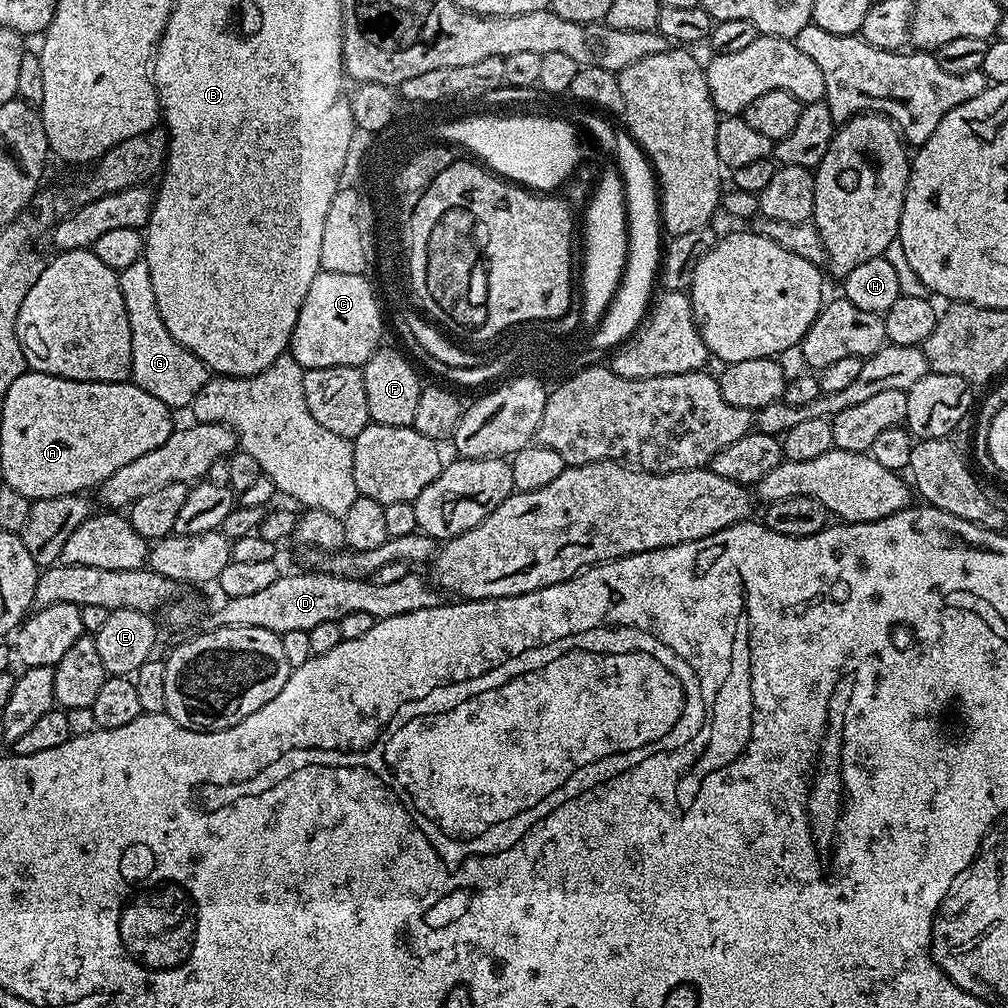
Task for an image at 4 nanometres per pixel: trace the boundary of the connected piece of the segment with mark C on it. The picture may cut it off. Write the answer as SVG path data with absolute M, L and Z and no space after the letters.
M321 271L306 290L306 302L298 310L290 355L304 369L326 366L360 368L381 347L380 335L384 332L382 304L377 289L367 275L334 274Z

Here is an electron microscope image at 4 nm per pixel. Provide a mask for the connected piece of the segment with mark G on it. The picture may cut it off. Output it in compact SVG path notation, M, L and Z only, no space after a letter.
M143 258L126 266L118 274L120 277L120 289L122 290L122 302L126 302L126 318L130 322L130 350L132 351L132 375L131 383L137 384L146 394L154 394L158 402L162 402L169 410L176 408L187 409L194 402L198 390L206 386L210 379L208 368L186 346L179 344L166 330L166 322L162 322L162 314L158 314L158 302L154 299L154 282L150 282L150 266Z

